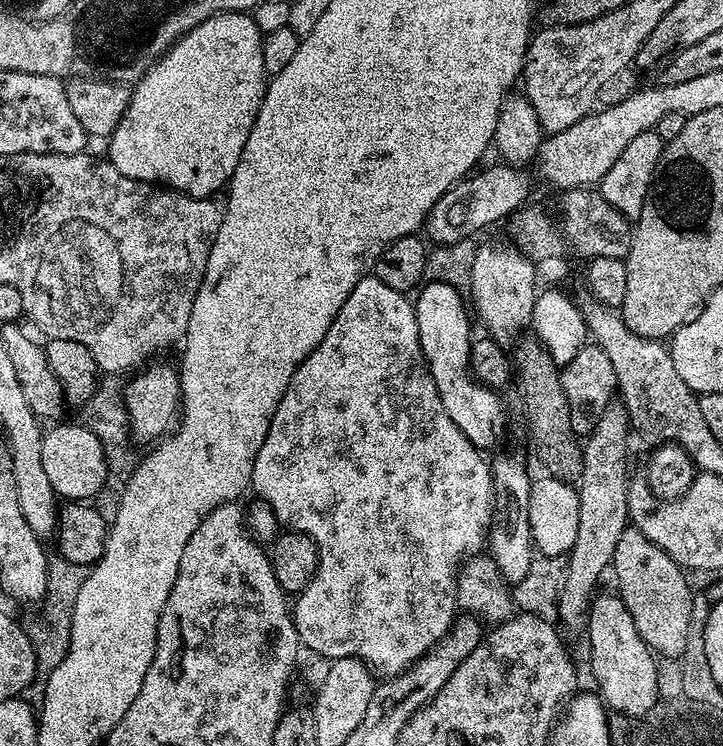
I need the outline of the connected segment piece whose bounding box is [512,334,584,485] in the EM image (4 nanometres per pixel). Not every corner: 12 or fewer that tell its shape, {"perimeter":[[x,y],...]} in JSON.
{"perimeter":[[535,335],[512,360],[547,475],[575,485],[584,450],[561,369]]}

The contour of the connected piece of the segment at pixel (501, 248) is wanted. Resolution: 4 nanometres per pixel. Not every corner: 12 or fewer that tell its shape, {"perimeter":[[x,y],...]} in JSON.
{"perimeter":[[481,243],[468,288],[483,331],[505,346],[531,325],[537,265]]}

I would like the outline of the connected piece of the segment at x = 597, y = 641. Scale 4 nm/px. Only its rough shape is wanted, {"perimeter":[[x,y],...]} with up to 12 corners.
{"perimeter":[[619,594],[586,617],[598,695],[644,716],[661,699],[657,657]]}

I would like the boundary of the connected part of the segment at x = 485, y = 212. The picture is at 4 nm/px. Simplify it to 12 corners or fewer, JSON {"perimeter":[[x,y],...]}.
{"perimeter":[[496,162],[430,210],[433,245],[472,240],[525,207],[527,171]]}

